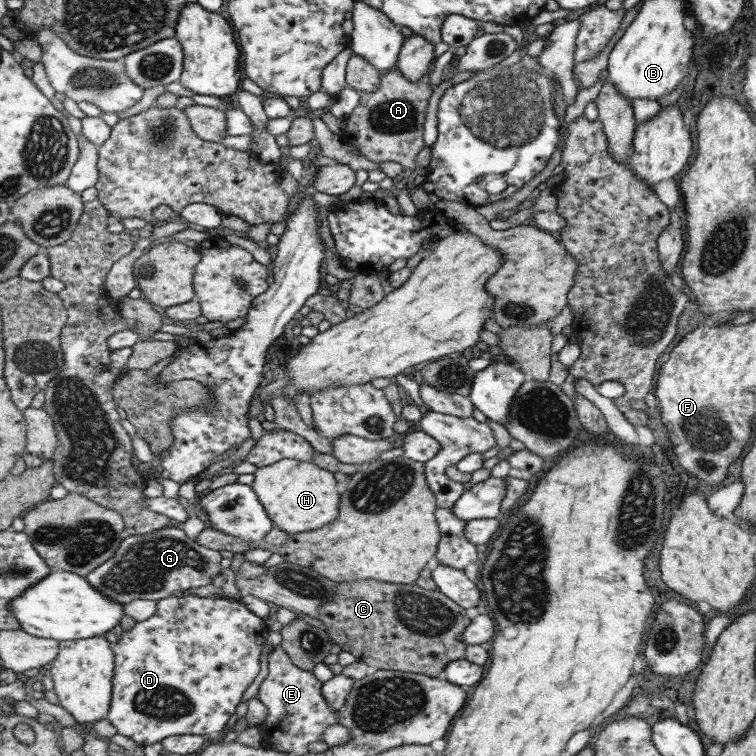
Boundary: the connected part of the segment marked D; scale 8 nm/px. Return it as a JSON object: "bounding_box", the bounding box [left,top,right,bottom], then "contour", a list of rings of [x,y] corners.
{"bounding_box":[106,595,268,746],"contour":[[[169,595],[155,601],[155,610],[147,620],[136,622],[111,644],[114,669],[106,720],[117,734],[141,746],[173,735],[212,737],[223,730],[243,692],[259,672],[259,654],[268,633],[263,619],[247,610],[239,600],[227,597]]]}

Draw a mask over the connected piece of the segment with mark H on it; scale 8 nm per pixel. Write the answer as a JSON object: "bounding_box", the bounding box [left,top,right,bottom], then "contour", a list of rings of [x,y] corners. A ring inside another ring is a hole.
{"bounding_box":[251,459,341,534],"contour":[[[281,459],[256,468],[252,474],[251,489],[275,528],[289,534],[300,533],[323,527],[336,518],[341,489],[332,473],[312,460]]]}

